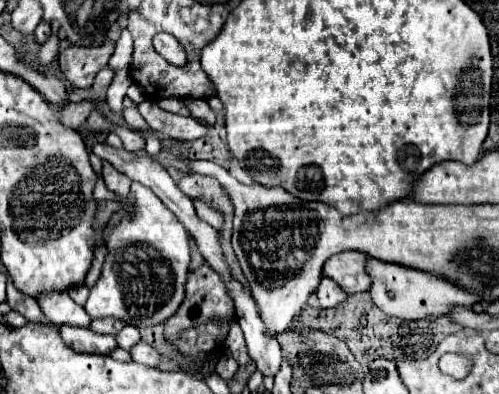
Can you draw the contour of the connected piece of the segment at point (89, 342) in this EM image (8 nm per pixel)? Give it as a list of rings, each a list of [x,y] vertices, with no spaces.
[[[63,326],[63,328],[61,328],[61,338],[63,338],[63,342],[65,342],[71,350],[83,352],[83,354],[109,356],[109,354],[117,348],[115,336],[101,336],[101,334],[91,332],[89,328]]]

